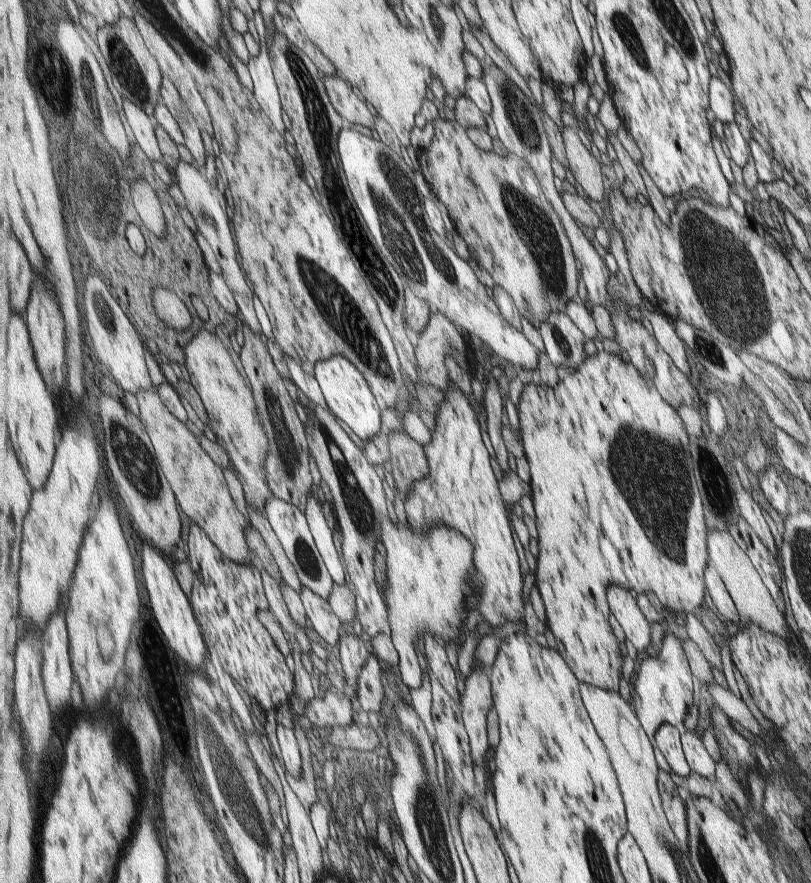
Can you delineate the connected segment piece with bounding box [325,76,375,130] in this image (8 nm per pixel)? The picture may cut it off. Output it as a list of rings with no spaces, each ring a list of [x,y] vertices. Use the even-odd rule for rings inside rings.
[[[327,76],[325,78],[329,96],[333,100],[333,106],[337,112],[351,122],[351,124],[361,124],[367,128],[375,128],[374,112],[363,102],[362,97],[357,96],[351,83],[337,78],[337,76]]]

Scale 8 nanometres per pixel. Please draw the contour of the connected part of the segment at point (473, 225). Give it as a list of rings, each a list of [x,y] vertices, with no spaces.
[[[437,118],[433,127],[435,135],[426,150],[425,160],[421,156],[427,180],[431,180],[433,184],[443,184],[434,187],[439,192],[439,200],[443,200],[451,220],[456,219],[459,235],[468,248],[471,248],[468,252],[486,279],[502,287],[512,298],[519,315],[539,329],[554,312],[565,313],[567,305],[579,294],[577,257],[559,213],[549,202],[536,172],[526,160],[513,153],[502,156],[484,151],[471,140],[467,130],[459,122]]]

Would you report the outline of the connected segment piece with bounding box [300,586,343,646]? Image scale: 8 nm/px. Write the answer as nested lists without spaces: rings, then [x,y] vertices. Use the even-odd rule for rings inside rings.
[[[303,586],[300,595],[314,630],[325,643],[339,646],[343,635],[342,620],[333,610],[331,603],[309,587]]]

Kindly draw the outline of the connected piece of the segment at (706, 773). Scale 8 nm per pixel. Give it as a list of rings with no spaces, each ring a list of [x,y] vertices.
[[[680,731],[680,745],[690,772],[698,777],[714,780],[714,762],[709,757],[707,751],[694,731]]]

